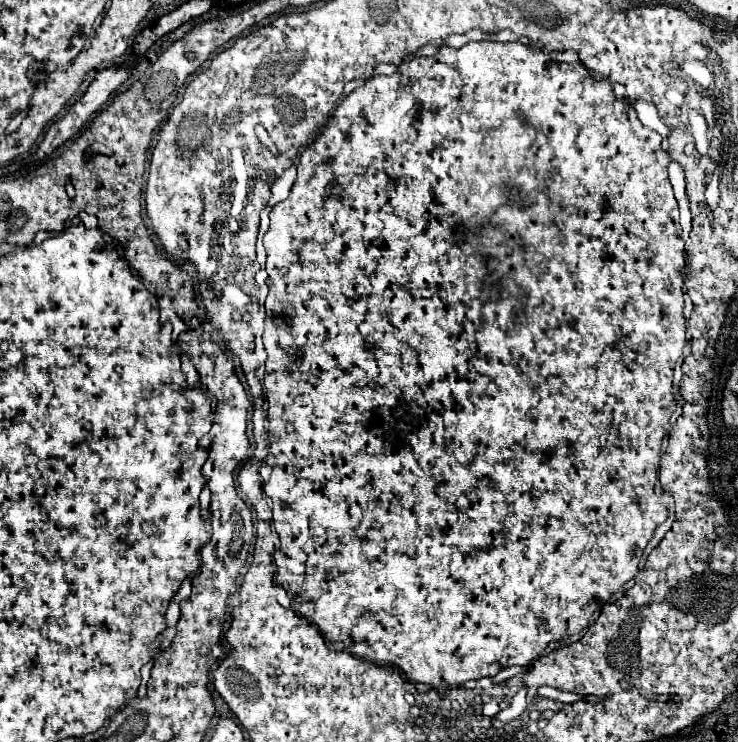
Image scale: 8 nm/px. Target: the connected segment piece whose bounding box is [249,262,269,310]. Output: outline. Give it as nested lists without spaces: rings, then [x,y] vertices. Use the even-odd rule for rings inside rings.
[[[259,262],[259,272],[253,276],[253,284],[249,286],[249,298],[251,298],[251,302],[253,304],[263,304],[263,308],[261,310],[265,310],[265,300],[269,292],[269,288],[267,286],[266,280],[268,278],[267,272],[265,270],[264,262],[263,266],[261,266],[261,262]]]

